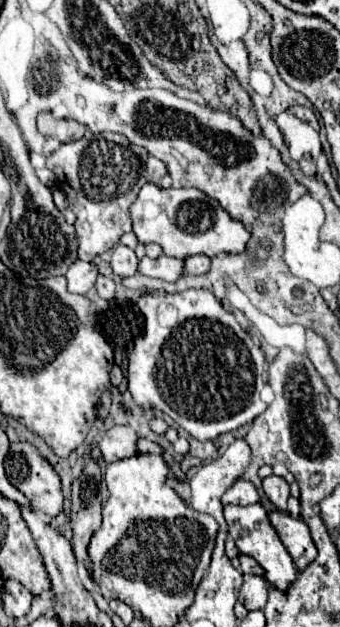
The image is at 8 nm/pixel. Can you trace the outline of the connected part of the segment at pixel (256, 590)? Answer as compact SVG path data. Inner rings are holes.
M245 577L239 601L247 611L261 611L267 603L267 581L263 577Z

